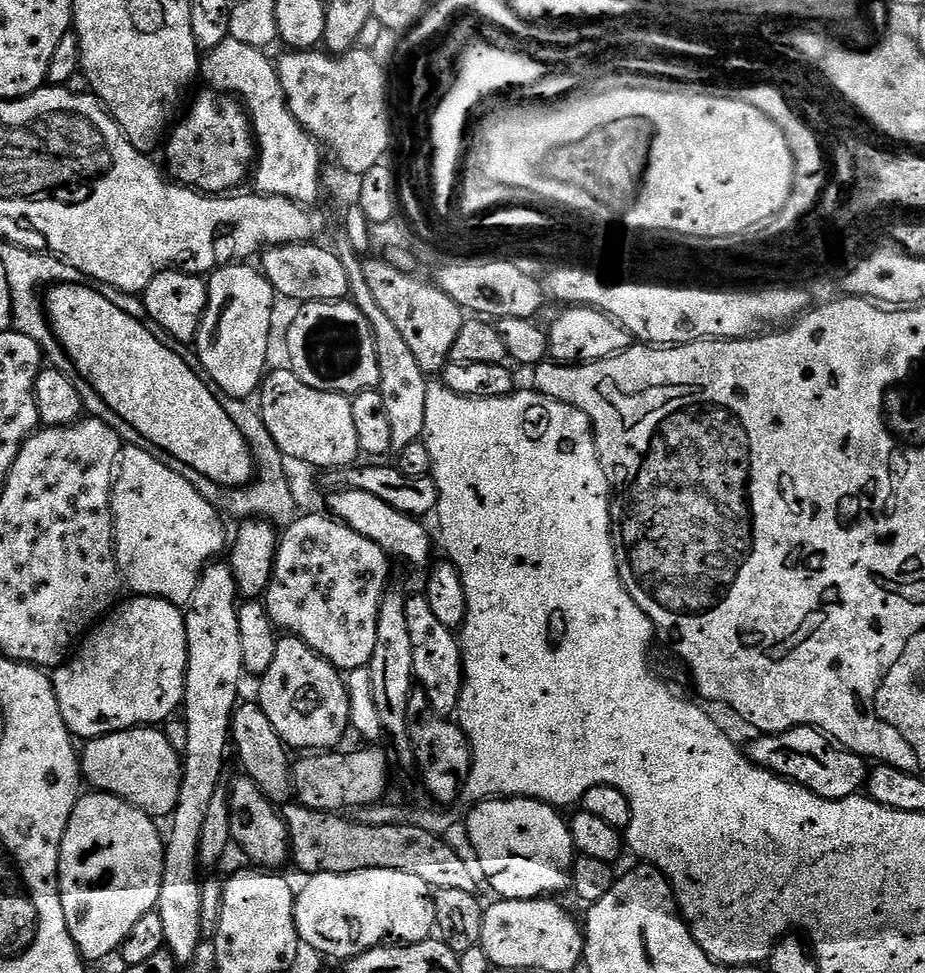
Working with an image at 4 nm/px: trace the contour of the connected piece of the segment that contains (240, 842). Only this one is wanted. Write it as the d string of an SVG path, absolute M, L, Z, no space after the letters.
M240 774L230 787L230 834L232 844L248 855L249 865L260 870L280 870L290 860L288 823L283 815L264 797L265 789L252 779L251 775Z

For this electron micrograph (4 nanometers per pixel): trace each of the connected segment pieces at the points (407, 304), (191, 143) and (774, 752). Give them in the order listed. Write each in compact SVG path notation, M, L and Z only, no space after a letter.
M386 258L366 261L362 277L370 286L370 291L382 312L390 318L390 321L394 322L395 329L402 334L403 341L409 346L411 354L414 354L414 359L418 362L422 372L425 374L439 373L444 365L449 363L454 338L458 338L458 330L462 330L464 325L466 319L464 309L458 306L458 302L454 302L454 298L450 298L450 294L446 294L443 290L437 288L435 283L428 282L426 284L419 280L419 275L398 270Z
M204 90L193 102L192 109L186 112L179 117L163 145L164 156L168 159L167 175L175 183L198 192L228 194L239 189L236 187L247 176L249 179L258 151L248 109L234 96Z
M791 728L785 732L769 732L755 737L746 755L752 763L775 776L793 780L803 788L810 789L815 796L827 800L845 800L857 795L868 783L870 764L857 752L843 748L831 736L818 728Z

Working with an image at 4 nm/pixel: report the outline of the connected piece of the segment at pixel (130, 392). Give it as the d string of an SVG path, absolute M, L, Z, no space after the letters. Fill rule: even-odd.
M60 288L60 292L52 292L52 312L49 320L58 324L60 341L63 349L73 349L76 364L92 376L92 384L112 400L112 405L120 408L140 432L148 432L156 444L164 444L164 448L172 448L180 460L188 460L188 464L196 464L200 472L208 472L212 482L223 482L231 487L236 480L244 480L248 476L248 452L244 452L244 444L240 444L240 436L236 436L236 428L228 424L228 416L216 408L216 400L200 388L200 380L172 356L172 352L164 352L152 334L145 330L138 318L124 316L124 312L116 312L112 304L104 304L97 292L84 292L84 288Z

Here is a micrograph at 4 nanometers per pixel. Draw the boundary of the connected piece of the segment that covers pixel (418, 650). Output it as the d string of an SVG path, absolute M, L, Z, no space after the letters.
M413 599L407 605L407 613L410 642L413 644L412 674L415 683L427 694L430 706L438 715L455 717L460 707L460 691L464 685L464 666L460 658L457 633L434 618L434 610L430 610L430 602L426 599Z

